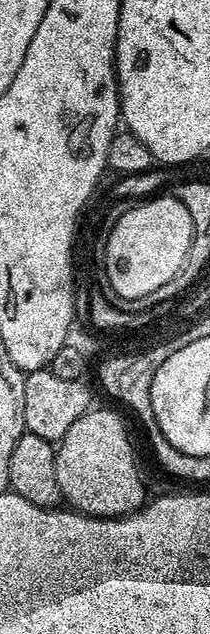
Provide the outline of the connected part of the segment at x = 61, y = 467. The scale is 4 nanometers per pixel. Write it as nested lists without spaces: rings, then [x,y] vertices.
[[[93,407],[88,410],[70,431],[58,442],[56,470],[61,498],[78,513],[91,517],[124,517],[145,504],[144,485],[140,482],[140,469],[136,466],[136,453],[128,442],[128,429],[124,421],[112,409]]]

